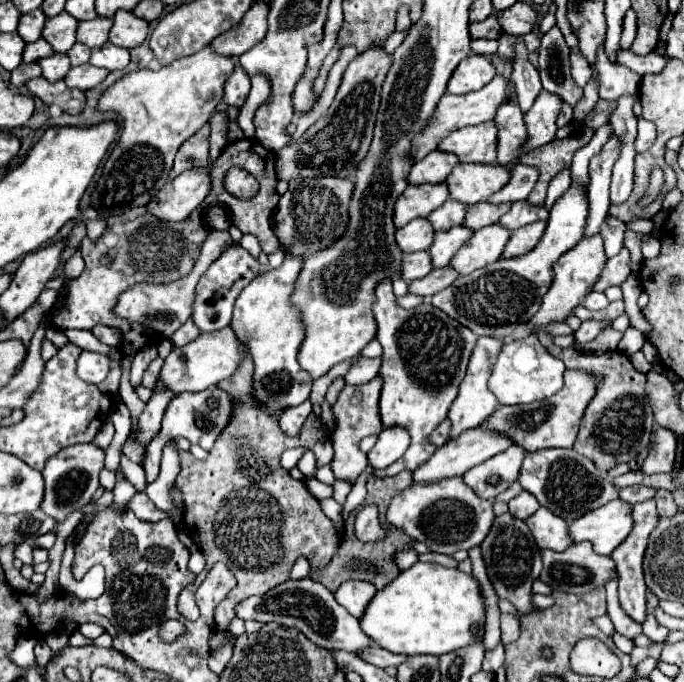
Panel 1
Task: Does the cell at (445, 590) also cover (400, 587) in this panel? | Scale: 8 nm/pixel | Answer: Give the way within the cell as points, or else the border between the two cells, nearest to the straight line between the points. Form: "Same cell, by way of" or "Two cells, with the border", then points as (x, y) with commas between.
Same cell, by way of (422, 585)

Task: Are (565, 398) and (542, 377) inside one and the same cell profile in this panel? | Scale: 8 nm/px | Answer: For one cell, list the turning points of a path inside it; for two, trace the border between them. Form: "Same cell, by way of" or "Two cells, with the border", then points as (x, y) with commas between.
Two cells, with the border (501, 406), (532, 404), (536, 401), (543, 401), (545, 398), (552, 397), (564, 386), (563, 376), (567, 368)

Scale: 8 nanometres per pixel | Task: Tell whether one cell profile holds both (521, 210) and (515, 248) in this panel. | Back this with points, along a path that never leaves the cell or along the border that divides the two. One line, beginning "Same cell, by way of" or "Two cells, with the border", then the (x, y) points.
Two cells, with the border (511, 232), (515, 232), (516, 229), (524, 228), (526, 225), (531, 225), (532, 223), (534, 223), (534, 221), (547, 220)

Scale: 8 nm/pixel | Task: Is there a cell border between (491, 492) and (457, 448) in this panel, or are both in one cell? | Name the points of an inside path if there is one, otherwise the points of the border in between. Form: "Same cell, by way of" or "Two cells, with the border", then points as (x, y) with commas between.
Two cells, with the border (463, 476), (468, 469), (473, 469), (476, 465), (484, 463), (490, 457), (502, 453), (502, 451), (505, 451), (513, 444)

